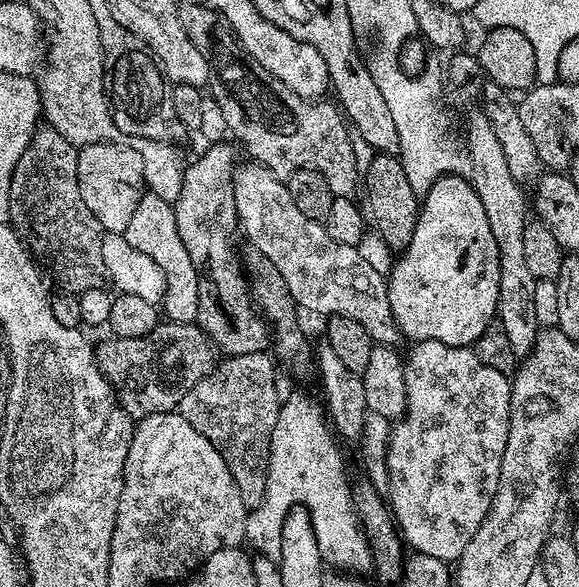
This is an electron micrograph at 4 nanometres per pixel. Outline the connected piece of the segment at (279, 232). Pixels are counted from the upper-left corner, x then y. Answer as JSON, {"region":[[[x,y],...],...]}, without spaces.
{"region":[[[240,161],[231,176],[238,225],[241,230],[243,226],[250,245],[281,272],[281,280],[285,280],[296,307],[303,309],[304,306],[322,316],[349,316],[349,320],[357,320],[357,324],[369,332],[372,343],[394,347],[401,335],[389,308],[387,278],[362,258],[359,249],[337,244],[322,222],[309,220],[309,216],[293,204],[284,179],[259,162],[246,161]]]}

